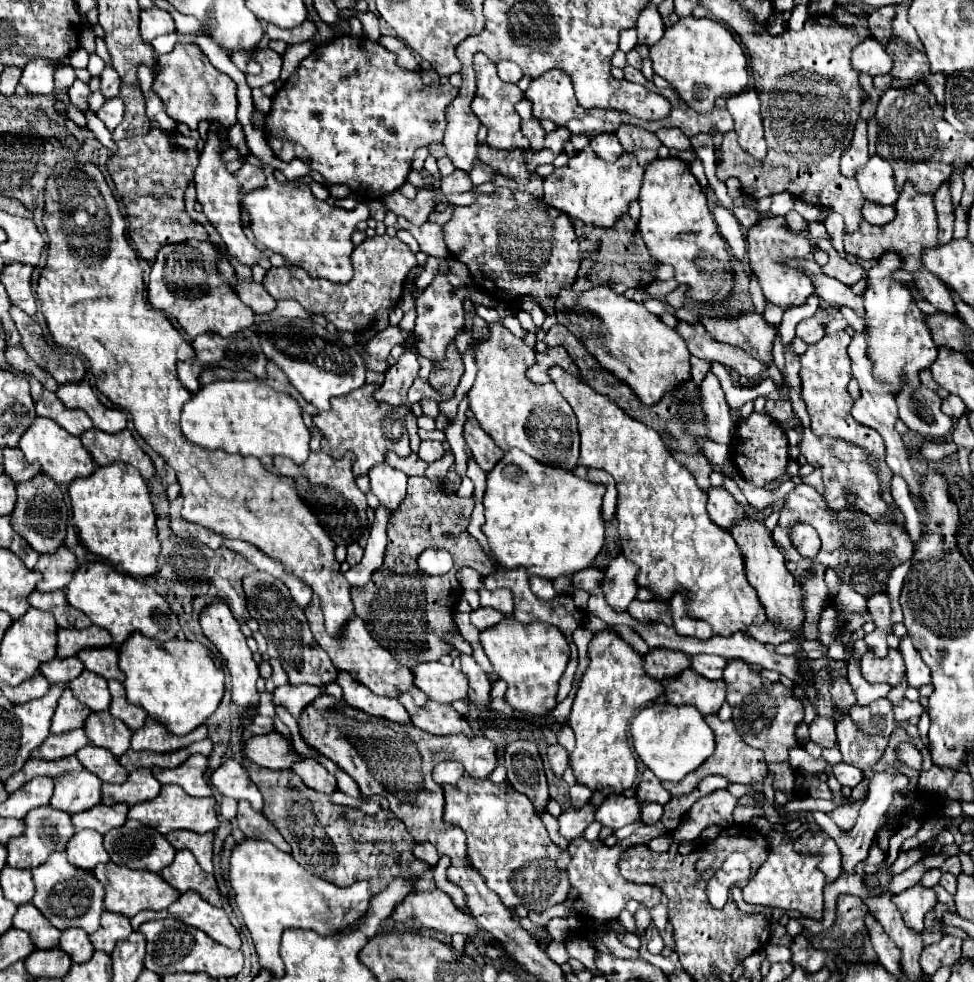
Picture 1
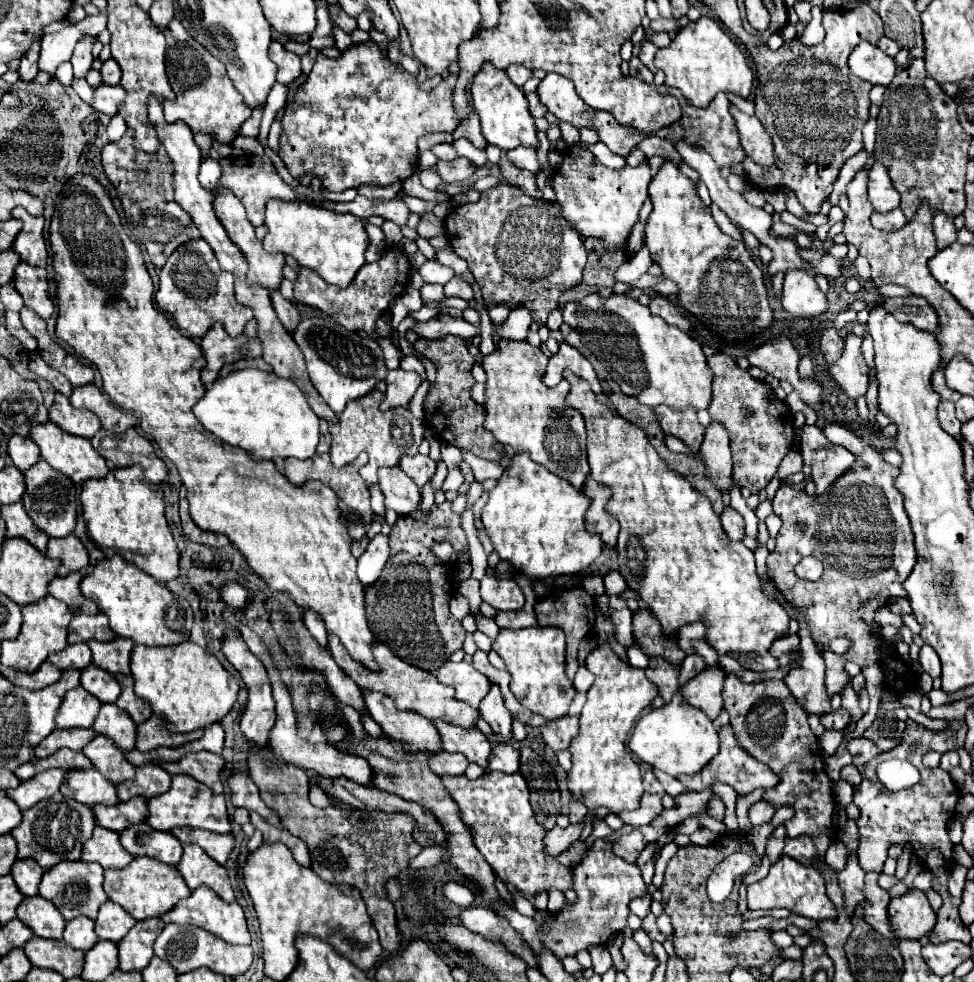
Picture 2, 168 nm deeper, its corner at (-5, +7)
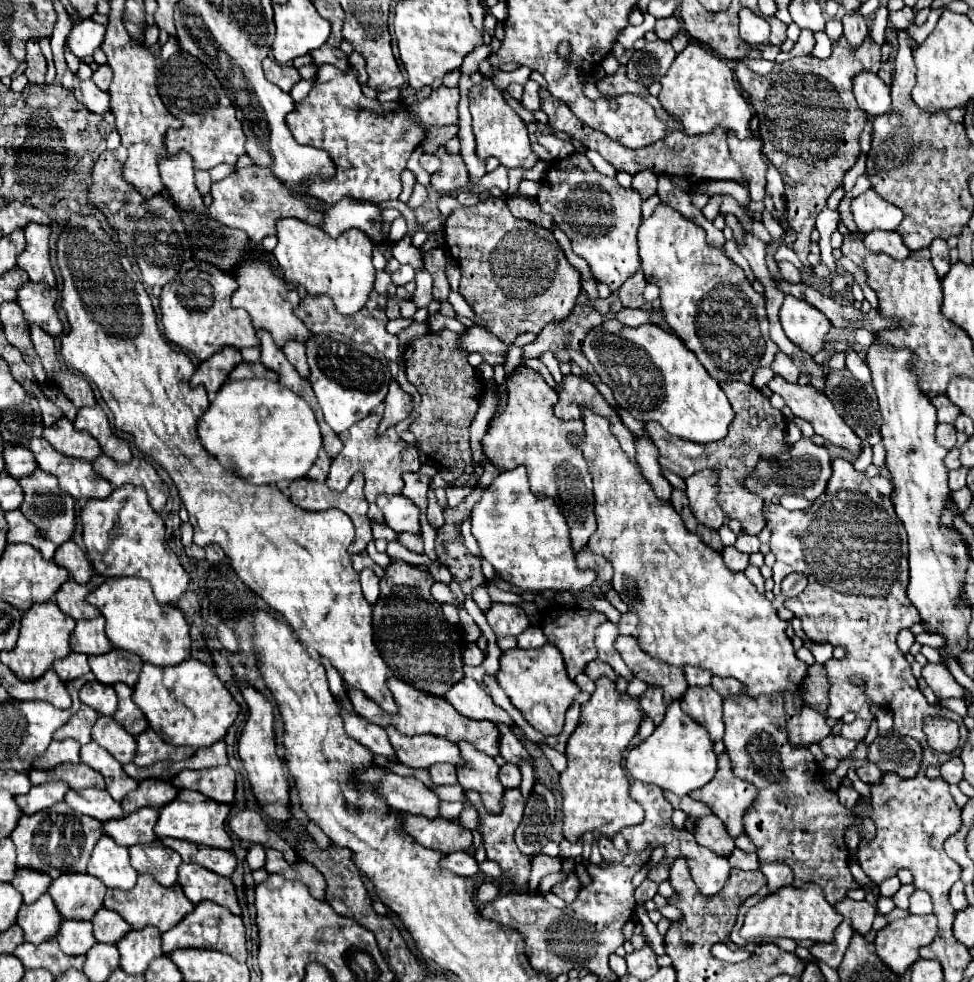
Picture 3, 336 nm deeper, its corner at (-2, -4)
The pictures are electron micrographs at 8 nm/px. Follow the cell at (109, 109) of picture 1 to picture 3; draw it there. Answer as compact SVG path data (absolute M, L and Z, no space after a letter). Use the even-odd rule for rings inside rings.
M77 75L73 81L73 95L97 115L103 115L109 109L109 93L101 91L93 81L81 81Z

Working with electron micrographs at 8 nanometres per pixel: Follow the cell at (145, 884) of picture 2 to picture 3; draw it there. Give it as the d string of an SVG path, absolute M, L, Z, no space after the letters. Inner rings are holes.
M139 875L137 885L131 891L111 891L111 889L107 889L103 905L113 909L113 911L117 911L119 915L123 915L123 919L133 929L141 929L141 927L153 925L161 933L165 933L167 929L175 927L187 913L191 913L195 909L195 905L191 905L189 899L185 897L185 893L183 893L179 883L175 883L171 887L163 887L163 885L155 883L155 879L151 879L151 875Z

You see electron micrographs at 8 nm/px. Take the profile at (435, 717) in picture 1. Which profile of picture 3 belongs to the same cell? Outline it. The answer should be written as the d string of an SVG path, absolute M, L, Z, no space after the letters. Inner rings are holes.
M459 743L459 749L463 753L463 759L467 761L465 767L457 769L459 783L465 791L477 791L481 795L483 807L487 813L497 815L501 811L501 799L505 787L499 783L499 765L469 743Z

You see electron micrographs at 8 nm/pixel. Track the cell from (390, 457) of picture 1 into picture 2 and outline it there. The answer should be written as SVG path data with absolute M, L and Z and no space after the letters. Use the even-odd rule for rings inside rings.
M402 456L400 458L400 468L422 488L436 472L436 462L430 456Z

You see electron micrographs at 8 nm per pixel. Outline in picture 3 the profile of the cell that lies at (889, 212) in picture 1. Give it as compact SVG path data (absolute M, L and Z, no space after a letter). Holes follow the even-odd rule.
M885 231L885 233L869 233L865 237L869 251L887 253L893 259L905 259L909 255L909 249L905 247L901 235L897 231Z

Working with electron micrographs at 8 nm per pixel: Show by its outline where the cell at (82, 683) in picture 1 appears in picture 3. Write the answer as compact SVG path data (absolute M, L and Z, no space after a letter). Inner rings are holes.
M89 681L81 687L81 701L93 707L99 715L113 715L117 711L117 695L111 685Z

